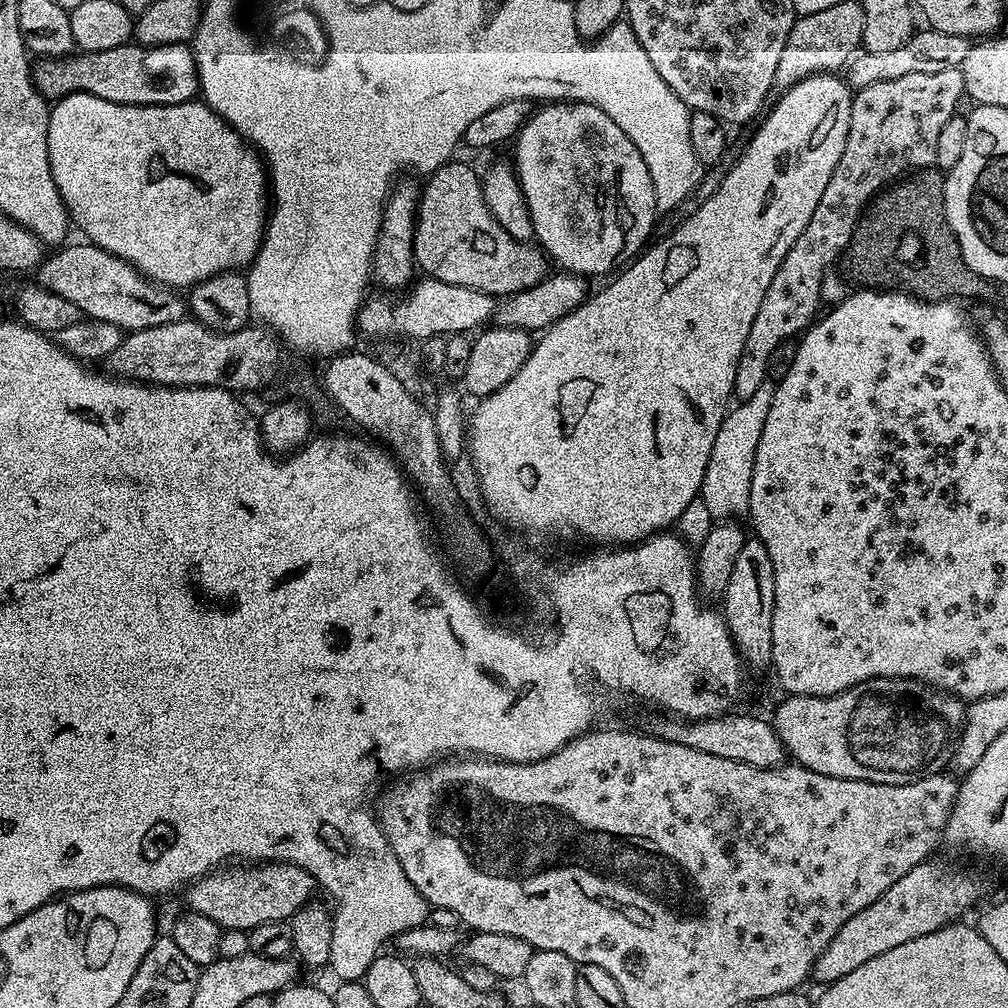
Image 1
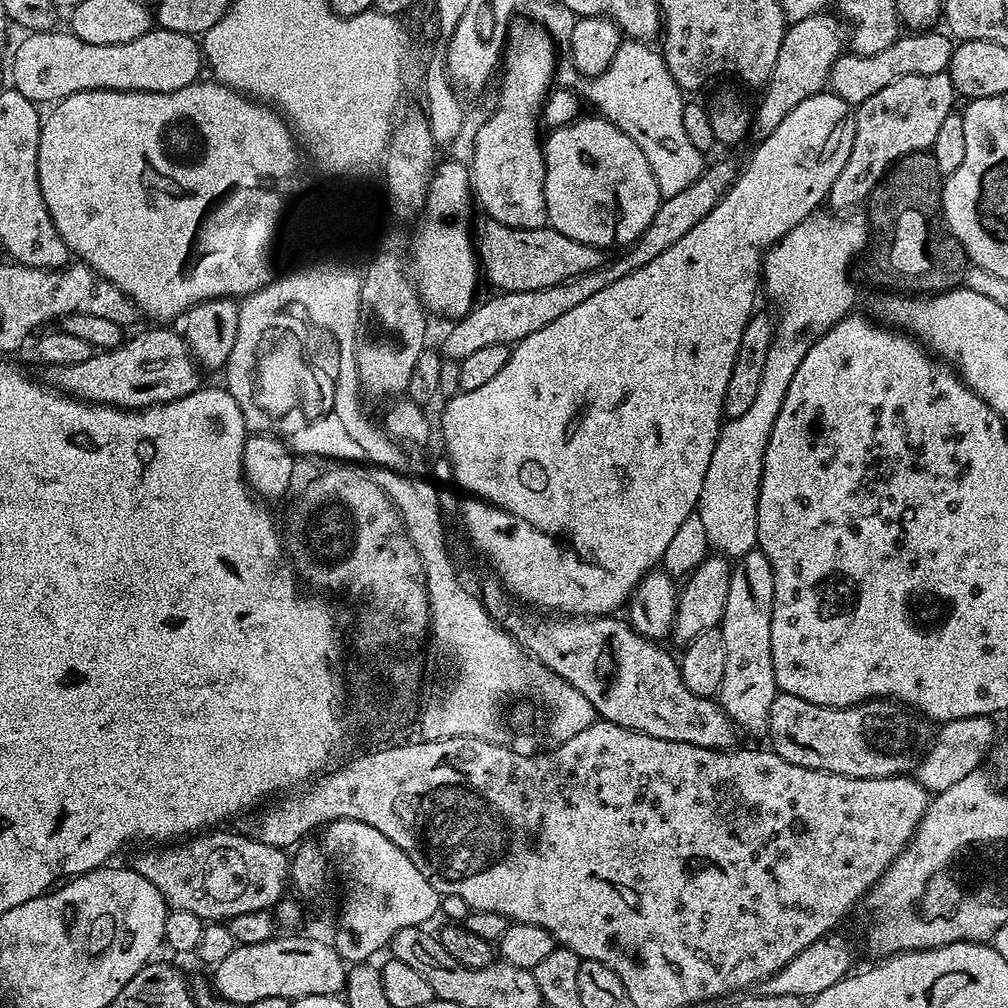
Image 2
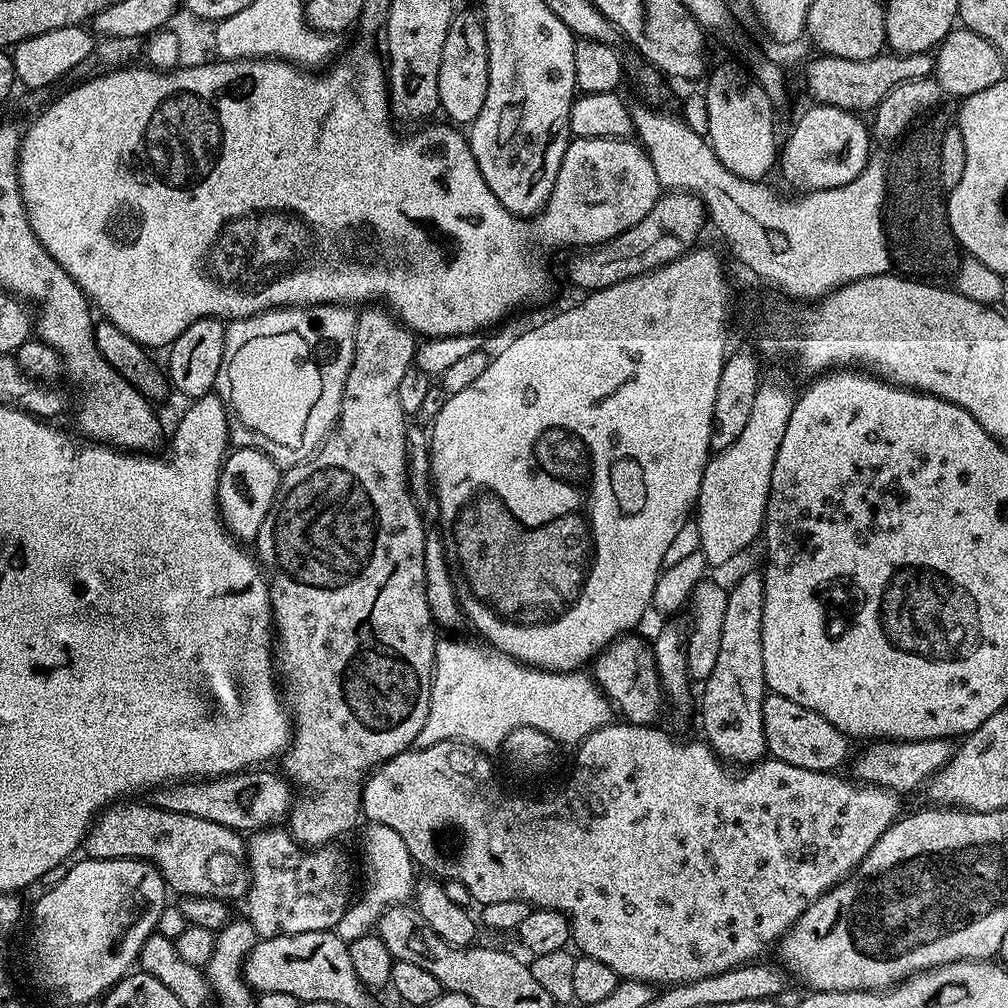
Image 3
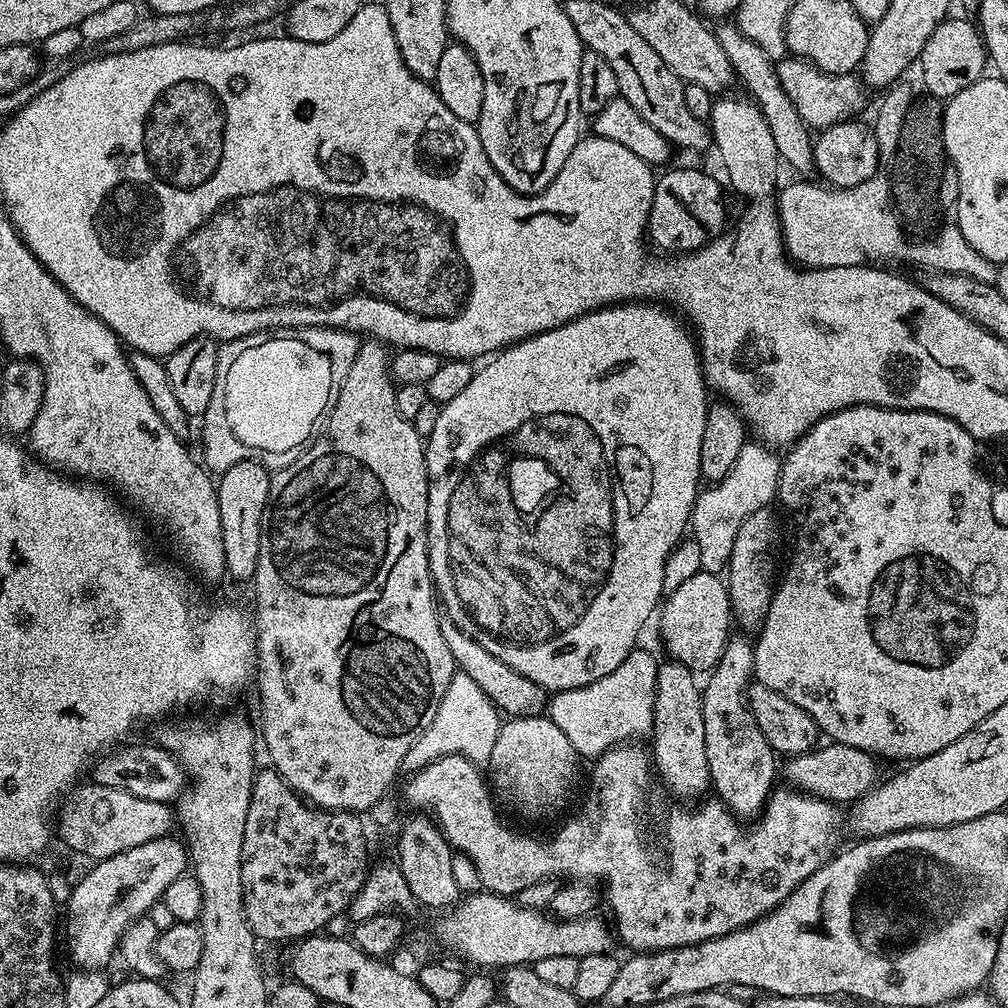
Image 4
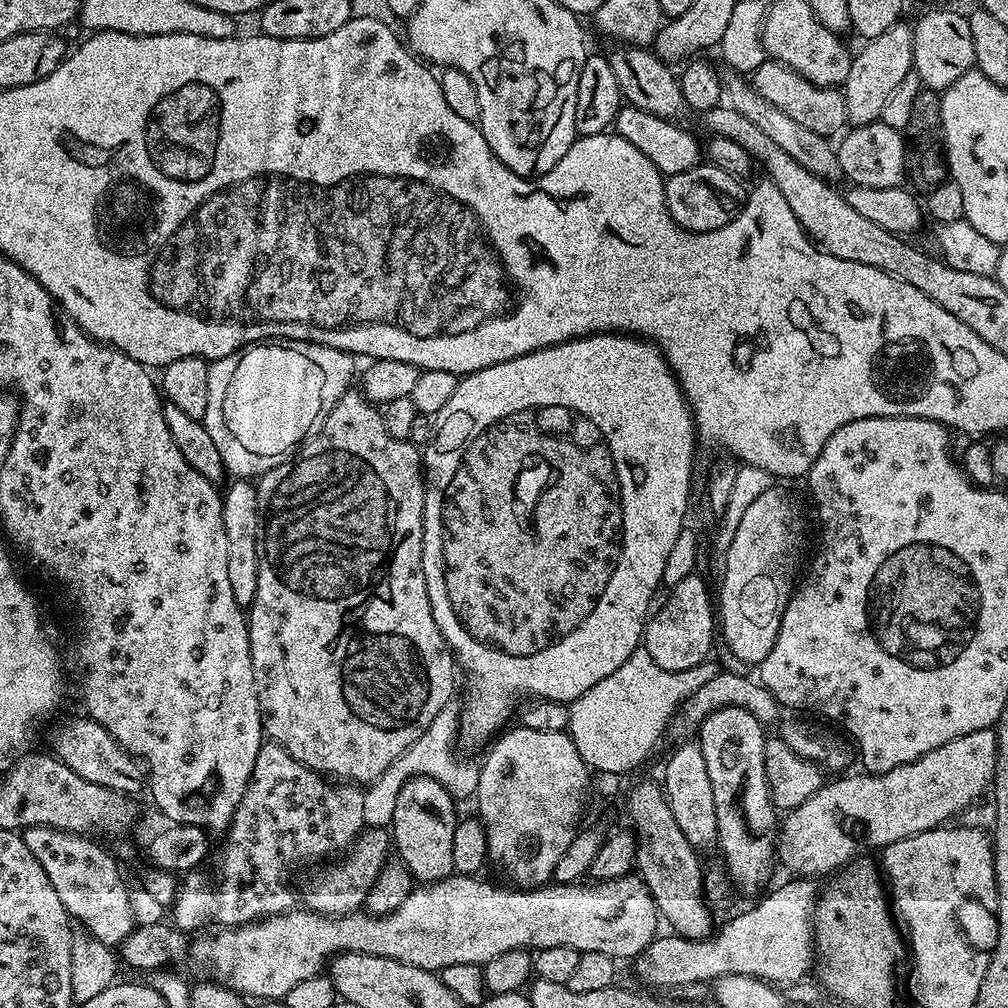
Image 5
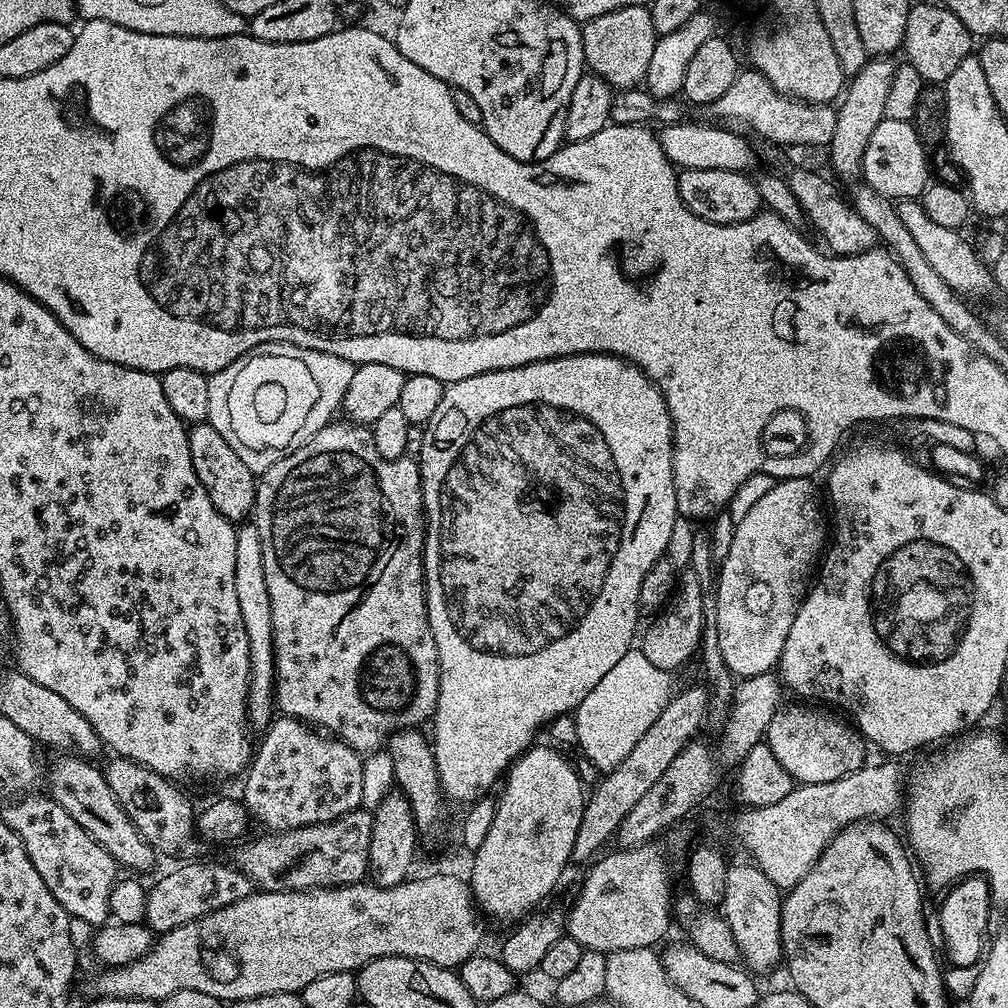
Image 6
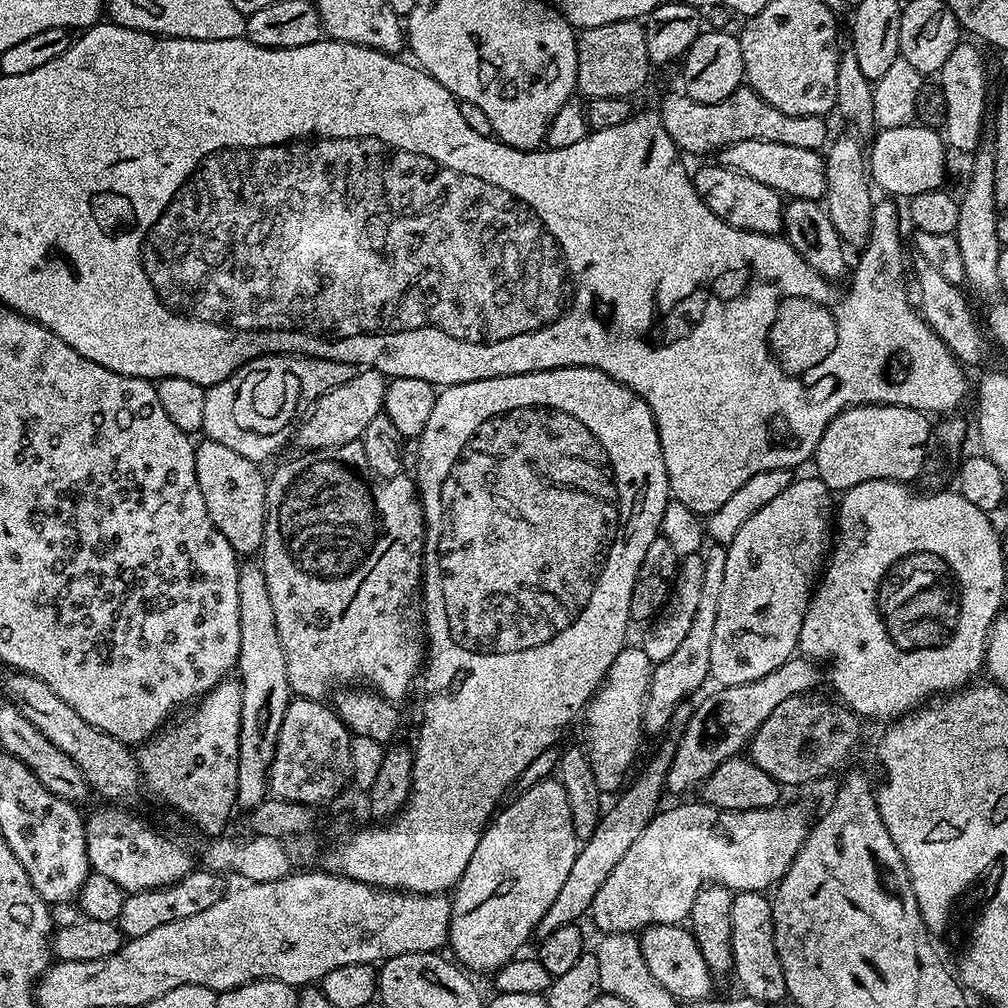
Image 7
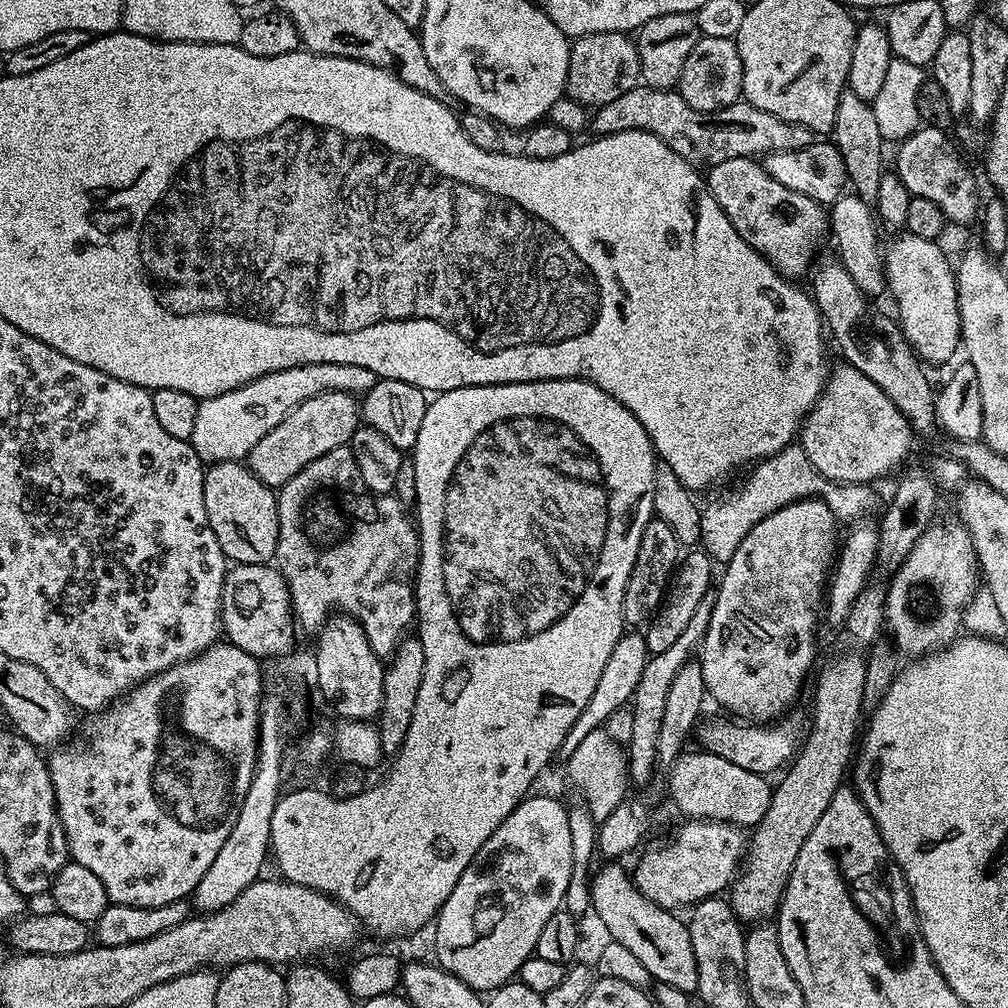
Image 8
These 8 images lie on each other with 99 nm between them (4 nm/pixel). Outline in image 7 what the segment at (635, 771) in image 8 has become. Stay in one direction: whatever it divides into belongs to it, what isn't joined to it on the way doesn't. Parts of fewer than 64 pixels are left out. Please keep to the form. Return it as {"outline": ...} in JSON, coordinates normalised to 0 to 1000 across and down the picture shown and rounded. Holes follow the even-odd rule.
{"outline":[[[709,538],[703,539],[698,546],[699,572],[696,573],[694,596],[691,596],[691,606],[688,608],[688,618],[684,628],[680,630],[676,640],[661,653],[660,657],[650,660],[647,665],[642,694],[639,697],[637,716],[639,725],[645,731],[654,726],[663,726],[667,708],[672,699],[678,697],[681,689],[690,686],[703,674],[704,638],[708,631],[709,614],[712,613],[712,600],[717,584],[717,574],[720,565],[721,543]]]}

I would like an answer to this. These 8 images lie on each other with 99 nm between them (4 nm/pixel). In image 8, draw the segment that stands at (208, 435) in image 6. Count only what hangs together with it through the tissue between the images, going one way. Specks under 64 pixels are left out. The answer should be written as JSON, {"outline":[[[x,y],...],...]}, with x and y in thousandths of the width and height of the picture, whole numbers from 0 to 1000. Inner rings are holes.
{"outline":[[[216,456],[207,459],[202,466],[202,497],[204,514],[216,542],[220,542],[223,557],[236,560],[264,560],[273,557],[276,544],[276,502],[275,489],[264,478],[260,478],[246,464],[245,459],[236,456]]]}

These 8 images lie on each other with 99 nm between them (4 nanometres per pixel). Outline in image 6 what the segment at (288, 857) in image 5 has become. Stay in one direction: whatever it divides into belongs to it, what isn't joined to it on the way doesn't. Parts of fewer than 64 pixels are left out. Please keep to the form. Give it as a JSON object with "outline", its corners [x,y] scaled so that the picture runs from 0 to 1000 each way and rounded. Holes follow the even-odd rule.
{"outline":[[[275,709],[261,727],[262,732],[253,741],[252,749],[241,767],[242,790],[240,797],[251,814],[258,813],[260,822],[267,826],[287,825],[293,821],[331,815],[341,808],[359,799],[358,747],[343,736],[317,724],[311,724],[301,714]],[[206,853],[203,857],[183,855],[180,861],[167,865],[155,878],[146,882],[145,901],[142,916],[151,922],[152,926],[168,925],[185,915],[192,915],[212,903],[220,903],[240,891],[249,889],[252,878],[244,866],[226,857],[213,857]]]}

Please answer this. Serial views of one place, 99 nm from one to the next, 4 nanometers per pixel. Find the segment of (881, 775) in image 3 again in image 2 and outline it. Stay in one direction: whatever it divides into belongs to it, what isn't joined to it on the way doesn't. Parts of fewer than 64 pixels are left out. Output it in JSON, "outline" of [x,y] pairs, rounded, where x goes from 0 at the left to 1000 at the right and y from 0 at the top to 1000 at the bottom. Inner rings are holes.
{"outline":[[[967,710],[966,712],[950,712],[949,714],[938,714],[932,719],[923,741],[913,751],[912,758],[907,763],[907,772],[923,788],[942,784],[958,768],[969,765],[976,754],[976,749],[985,743],[988,732],[989,715],[983,710]]]}

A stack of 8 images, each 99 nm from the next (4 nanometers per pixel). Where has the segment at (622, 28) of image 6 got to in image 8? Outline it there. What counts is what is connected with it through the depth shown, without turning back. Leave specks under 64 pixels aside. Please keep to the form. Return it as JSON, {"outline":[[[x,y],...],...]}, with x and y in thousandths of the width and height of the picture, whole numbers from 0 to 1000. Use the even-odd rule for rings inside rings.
{"outline":[[[598,32],[572,36],[565,44],[565,62],[561,92],[569,101],[590,109],[609,97],[617,97],[621,89],[629,89],[636,82],[635,63],[630,39],[622,32]]]}

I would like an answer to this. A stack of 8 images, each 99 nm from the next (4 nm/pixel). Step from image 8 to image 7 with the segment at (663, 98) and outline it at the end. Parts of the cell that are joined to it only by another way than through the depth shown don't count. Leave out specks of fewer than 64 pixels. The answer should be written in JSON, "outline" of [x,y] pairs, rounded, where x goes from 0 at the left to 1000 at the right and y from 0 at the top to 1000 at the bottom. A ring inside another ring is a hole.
{"outline":[[[735,85],[724,97],[711,103],[693,103],[674,90],[667,91],[653,104],[657,125],[676,152],[698,155],[701,151],[713,152],[715,147],[728,141],[755,139],[776,141],[776,145],[796,145],[796,149],[813,151],[822,142],[821,119],[815,115],[785,115],[768,109],[746,87]]]}

